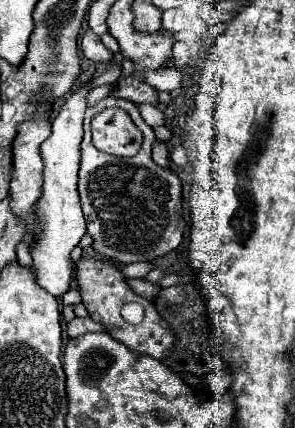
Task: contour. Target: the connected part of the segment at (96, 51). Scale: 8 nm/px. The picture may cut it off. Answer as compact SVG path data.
M87 30L83 34L83 38L81 38L81 50L83 50L83 54L89 60L93 60L97 64L109 64L109 62L113 62L113 54L103 46L101 38L93 30Z

